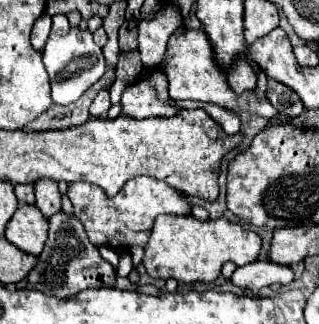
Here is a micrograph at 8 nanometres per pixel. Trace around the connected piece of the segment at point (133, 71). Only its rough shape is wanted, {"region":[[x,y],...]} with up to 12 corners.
{"region":[[138,49],[122,52],[110,89],[118,103],[127,85],[142,71]]}

